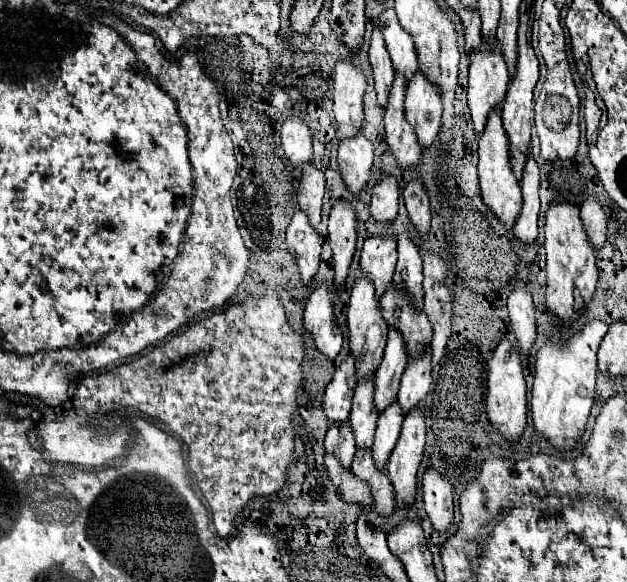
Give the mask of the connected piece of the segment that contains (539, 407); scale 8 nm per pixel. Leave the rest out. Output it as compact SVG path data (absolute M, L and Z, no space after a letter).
M593 320L585 324L581 332L573 334L563 348L547 342L535 356L535 384L531 396L533 426L559 452L573 450L585 432L585 424L595 400L597 350L605 334L607 324Z

